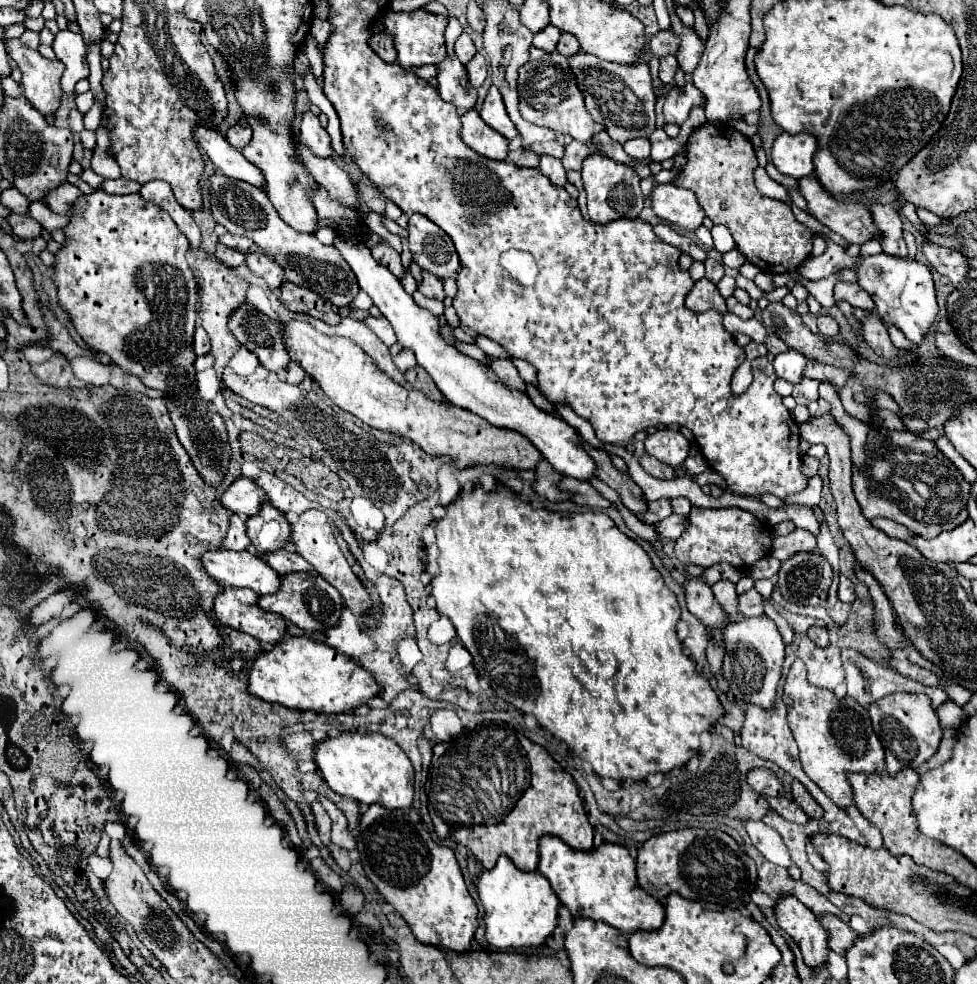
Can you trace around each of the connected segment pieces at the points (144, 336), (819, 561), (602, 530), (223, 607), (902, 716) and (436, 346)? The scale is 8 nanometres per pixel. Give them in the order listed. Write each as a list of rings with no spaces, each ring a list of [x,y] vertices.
[[[95,190],[93,194],[83,196],[83,206],[75,210],[63,232],[67,242],[55,254],[57,264],[53,268],[53,280],[59,288],[59,304],[71,314],[79,336],[91,350],[107,354],[113,364],[137,376],[147,388],[161,390],[169,400],[173,400],[169,414],[175,424],[177,438],[187,450],[201,478],[209,486],[217,488],[227,474],[231,462],[231,446],[221,414],[209,412],[207,400],[203,400],[197,392],[193,366],[197,358],[193,352],[197,282],[185,258],[189,250],[185,234],[175,226],[171,216],[161,206],[145,200],[141,194],[113,196],[103,190]]]
[[[799,552],[781,564],[777,588],[787,602],[819,606],[827,600],[831,566],[821,554]]]
[[[477,486],[477,488],[471,490],[471,494],[461,494],[461,496],[459,496],[451,506],[447,506],[447,516],[441,518],[441,520],[437,520],[435,528],[441,530],[441,532],[437,532],[437,542],[425,548],[425,552],[427,552],[425,570],[427,570],[427,572],[431,574],[431,578],[433,578],[433,580],[431,580],[431,586],[433,586],[431,594],[435,596],[435,602],[437,602],[437,610],[439,610],[439,614],[447,616],[447,618],[453,622],[459,640],[463,642],[463,646],[465,646],[465,648],[471,652],[471,656],[473,656],[473,666],[477,668],[477,672],[479,672],[481,676],[485,676],[485,678],[489,680],[489,686],[497,692],[497,696],[501,696],[505,702],[513,704],[517,710],[521,710],[521,712],[525,712],[525,714],[533,714],[533,716],[539,720],[539,724],[541,724],[543,728],[547,728],[553,736],[561,738],[561,740],[569,746],[569,750],[571,750],[573,754],[577,754],[581,760],[589,760],[591,766],[593,766],[593,770],[597,772],[597,776],[601,776],[601,778],[615,778],[615,780],[619,780],[619,782],[623,782],[623,780],[635,780],[635,782],[639,782],[639,780],[645,780],[645,776],[649,776],[649,774],[657,774],[657,772],[665,774],[665,772],[671,772],[671,770],[675,770],[675,768],[683,768],[683,766],[687,766],[687,762],[691,760],[691,756],[697,754],[697,752],[701,750],[699,736],[701,736],[703,732],[711,732],[711,730],[713,730],[715,722],[719,722],[719,720],[725,716],[725,708],[721,706],[721,702],[719,702],[715,690],[711,688],[709,680],[707,680],[701,672],[697,672],[695,662],[693,662],[689,656],[685,656],[685,654],[681,652],[681,642],[679,642],[679,638],[677,638],[677,630],[675,630],[675,624],[679,622],[681,610],[679,610],[679,604],[677,604],[675,594],[665,586],[661,574],[653,568],[653,564],[651,564],[647,552],[645,552],[645,550],[643,550],[635,540],[631,540],[627,534],[619,532],[609,516],[599,514],[599,512],[575,512],[575,514],[569,514],[569,516],[567,516],[565,512],[561,512],[561,516],[557,515],[560,514],[533,512],[533,508],[531,508],[527,502],[521,502],[521,500],[519,500],[511,490],[503,490],[503,488],[497,488],[497,490],[493,490],[493,492],[485,492],[481,486]]]
[[[225,588],[215,598],[215,614],[223,626],[241,630],[259,642],[277,644],[285,636],[287,622],[277,614],[267,614],[259,606],[259,596],[247,588]]]
[[[909,692],[889,694],[887,698],[881,698],[879,702],[871,704],[869,716],[885,752],[891,754],[885,756],[885,766],[891,776],[895,776],[897,770],[903,766],[911,766],[913,770],[917,770],[939,748],[941,742],[939,718],[931,706],[931,700],[925,694],[909,694]]]
[[[335,234],[333,246],[341,252],[345,262],[351,266],[351,270],[357,276],[357,282],[361,290],[365,290],[371,298],[373,304],[381,310],[381,314],[391,322],[397,342],[403,348],[411,348],[415,352],[417,364],[427,370],[427,374],[433,378],[445,400],[453,406],[471,410],[473,414],[485,418],[493,426],[509,428],[515,430],[531,440],[531,444],[537,446],[537,450],[551,462],[551,466],[561,472],[563,476],[573,476],[577,480],[587,480],[595,476],[595,462],[591,456],[581,448],[581,440],[575,428],[571,428],[565,420],[555,418],[543,410],[539,410],[527,394],[519,394],[519,390],[511,390],[505,386],[497,374],[487,368],[485,364],[461,354],[457,348],[449,346],[441,336],[439,336],[439,318],[431,314],[429,310],[419,308],[413,298],[403,290],[401,282],[397,276],[389,272],[387,266],[379,264],[373,256],[371,250],[353,238],[345,238],[343,234]]]

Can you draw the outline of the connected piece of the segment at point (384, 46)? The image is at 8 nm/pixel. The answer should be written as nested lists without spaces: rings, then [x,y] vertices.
[[[379,32],[379,34],[373,34],[369,38],[369,46],[385,60],[385,62],[395,62],[397,58],[397,52],[393,48],[393,38],[385,32]]]

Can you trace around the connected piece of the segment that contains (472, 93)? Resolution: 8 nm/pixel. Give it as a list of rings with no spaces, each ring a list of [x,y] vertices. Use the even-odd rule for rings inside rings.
[[[445,58],[437,68],[441,98],[455,104],[459,110],[471,110],[477,102],[477,90],[467,82],[465,66],[457,58]]]

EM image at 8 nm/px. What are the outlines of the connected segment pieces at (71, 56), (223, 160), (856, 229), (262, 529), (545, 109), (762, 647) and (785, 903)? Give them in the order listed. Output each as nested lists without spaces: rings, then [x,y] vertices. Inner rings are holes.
[[[61,30],[55,36],[53,50],[57,54],[57,60],[65,64],[65,72],[61,76],[61,86],[65,94],[71,94],[75,90],[75,84],[89,76],[89,64],[87,64],[87,48],[83,42],[83,36],[79,32]]]
[[[199,128],[195,132],[195,138],[199,146],[205,150],[205,154],[211,158],[211,162],[215,164],[217,172],[227,174],[229,178],[235,180],[249,182],[257,188],[263,188],[265,178],[261,170],[255,164],[251,164],[237,148],[233,148],[217,130]]]
[[[809,176],[809,178],[801,178],[799,180],[799,192],[805,196],[807,204],[809,204],[809,210],[815,214],[815,218],[825,224],[827,228],[831,228],[833,232],[841,234],[849,244],[865,244],[869,240],[877,240],[879,238],[879,228],[875,226],[875,220],[873,220],[873,214],[857,204],[857,202],[839,202],[833,194],[829,194],[821,182],[817,180],[817,176]]]
[[[265,502],[259,514],[249,518],[247,536],[257,550],[257,556],[265,556],[269,552],[285,548],[285,544],[291,542],[291,524],[287,522],[283,512]]]
[[[551,52],[539,60],[529,60],[527,64],[523,64],[523,68],[519,68],[517,88],[519,110],[527,122],[551,128],[557,134],[569,134],[579,142],[589,142],[597,132],[603,130],[603,126],[591,122],[591,116],[585,110],[583,96],[575,86],[575,76],[567,66],[565,56],[561,56],[559,52]]]
[[[753,616],[753,618],[739,618],[733,624],[723,628],[725,640],[725,660],[723,660],[723,678],[731,686],[731,696],[743,698],[757,706],[773,706],[777,696],[777,684],[781,678],[781,666],[785,658],[785,644],[775,622],[769,616]],[[735,688],[737,690],[735,694]]]
[[[783,896],[773,906],[777,924],[785,930],[801,948],[803,960],[807,966],[817,968],[827,960],[827,934],[819,918],[797,898]]]

